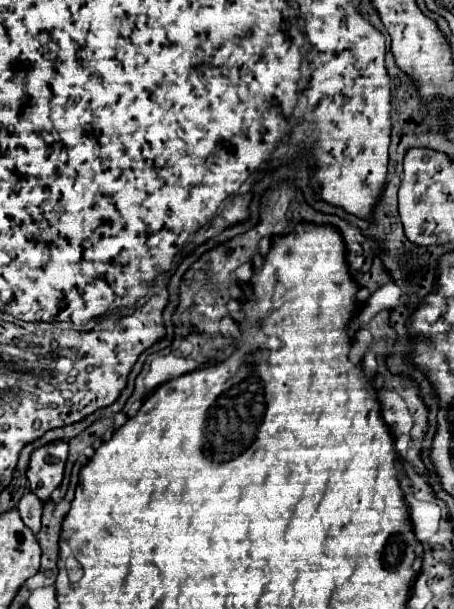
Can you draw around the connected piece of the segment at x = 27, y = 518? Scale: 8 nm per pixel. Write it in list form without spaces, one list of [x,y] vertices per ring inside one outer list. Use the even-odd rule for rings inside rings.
[[[26,492],[18,504],[18,512],[22,522],[34,532],[34,536],[40,532],[40,520],[42,520],[42,508],[40,508],[40,500],[36,500],[36,496],[32,496],[32,492]]]

